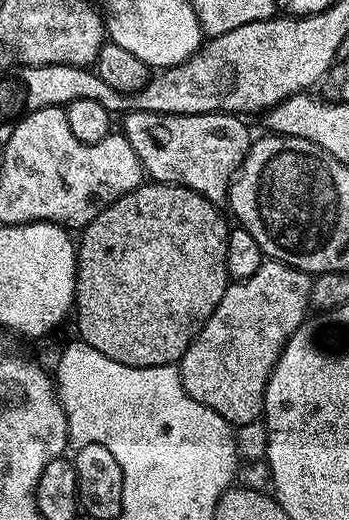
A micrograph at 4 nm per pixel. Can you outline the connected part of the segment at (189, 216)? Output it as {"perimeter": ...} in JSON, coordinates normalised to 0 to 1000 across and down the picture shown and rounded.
{"perimeter":[[[410,352],[384,363],[375,371],[355,373],[344,383],[318,387],[312,398],[298,406],[287,406],[275,413],[275,421],[255,425],[246,435],[232,442],[235,465],[221,465],[221,540],[215,544],[215,560],[221,567],[212,573],[209,600],[223,602],[223,640],[221,646],[241,658],[252,660],[264,667],[275,667],[275,675],[287,675],[287,683],[309,683],[309,690],[332,690],[332,698],[355,698],[367,706],[447,706],[450,702],[499,702],[519,696],[521,685],[539,675],[539,667],[564,652],[570,637],[585,629],[585,621],[607,606],[607,598],[619,598],[619,590],[630,583],[630,575],[642,567],[650,548],[662,546],[665,535],[653,513],[648,512],[648,500],[653,498],[653,460],[659,458],[662,435],[648,433],[648,425],[636,419],[636,410],[616,388],[585,383],[585,375],[573,375],[562,367],[550,367],[536,356],[481,356],[473,352]]]}

